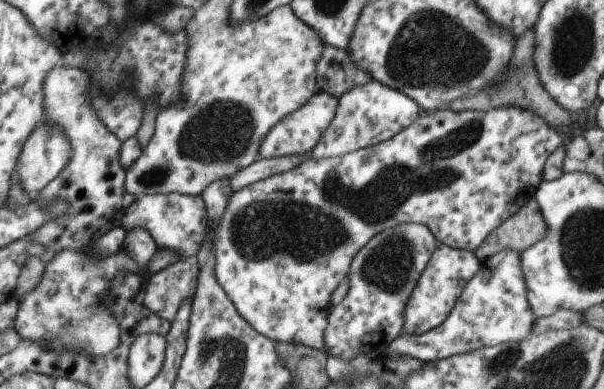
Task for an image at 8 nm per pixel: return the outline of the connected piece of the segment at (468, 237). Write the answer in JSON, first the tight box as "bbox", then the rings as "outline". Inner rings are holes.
{"bbox":[121,105,564,350],"outline":[[[507,105],[485,111],[464,110],[455,112],[452,109],[437,109],[410,124],[407,128],[392,136],[389,140],[376,145],[362,148],[340,157],[313,159],[305,158],[295,168],[260,180],[255,184],[243,187],[230,194],[223,218],[215,229],[211,229],[206,222],[206,208],[202,195],[182,195],[181,193],[159,193],[139,197],[124,209],[121,226],[125,232],[142,228],[152,234],[157,248],[173,249],[180,254],[180,258],[196,255],[203,239],[211,239],[216,265],[214,268],[217,282],[227,293],[237,312],[259,333],[270,338],[276,343],[295,343],[305,345],[312,349],[326,350],[324,341],[325,331],[328,325],[328,316],[332,307],[333,291],[348,276],[353,257],[365,244],[380,232],[392,230],[403,223],[420,223],[425,225],[436,238],[438,244],[447,245],[452,249],[465,249],[474,251],[499,225],[502,225],[510,216],[513,216],[528,200],[531,200],[540,185],[542,170],[546,158],[563,144],[564,140],[559,130],[546,123],[546,120],[532,110]]]}

